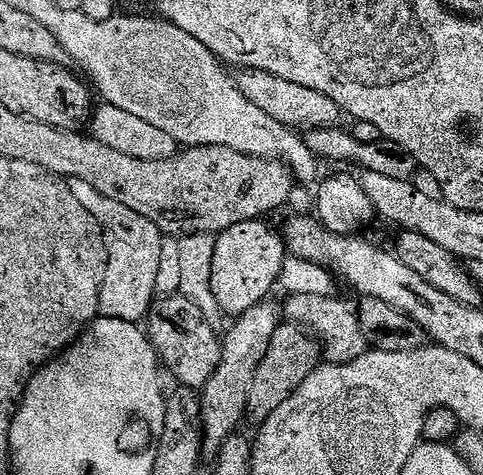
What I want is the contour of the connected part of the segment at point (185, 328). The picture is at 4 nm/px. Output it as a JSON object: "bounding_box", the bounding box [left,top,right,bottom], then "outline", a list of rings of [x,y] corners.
{"bounding_box":[147,292,221,391],"outline":[[[178,292],[175,294],[166,294],[158,297],[152,308],[149,309],[147,319],[147,333],[149,343],[152,344],[154,352],[156,352],[160,365],[166,371],[170,370],[181,386],[190,386],[192,390],[200,391],[202,386],[207,384],[208,380],[215,373],[215,368],[219,368],[219,360],[221,359],[221,338],[219,337],[218,327],[214,323],[207,320],[207,316],[203,316],[203,312],[199,310],[198,305],[193,304],[191,300],[187,300],[184,294]]]}

